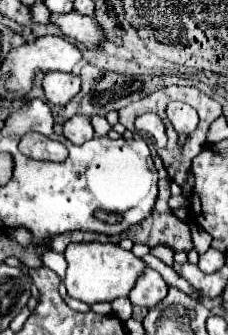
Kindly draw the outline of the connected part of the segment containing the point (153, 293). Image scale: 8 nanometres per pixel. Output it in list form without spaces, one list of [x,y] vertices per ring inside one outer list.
[[[148,268],[148,272],[144,272],[144,276],[136,282],[136,288],[132,288],[130,302],[132,306],[154,308],[164,300],[166,294],[168,294],[168,284],[164,282],[164,278],[156,270]]]

